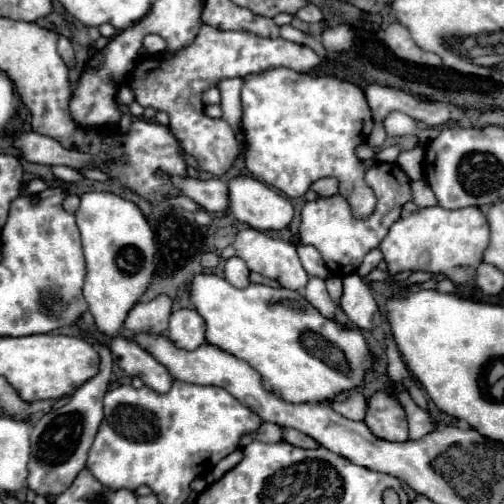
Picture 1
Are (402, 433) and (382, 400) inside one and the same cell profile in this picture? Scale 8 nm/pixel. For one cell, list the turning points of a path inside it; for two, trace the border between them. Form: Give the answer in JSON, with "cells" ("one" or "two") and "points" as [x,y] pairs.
{"cells":"one","points":[[391,411]]}

